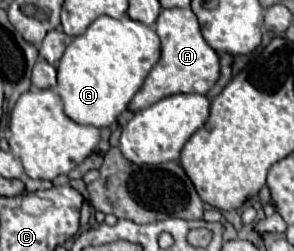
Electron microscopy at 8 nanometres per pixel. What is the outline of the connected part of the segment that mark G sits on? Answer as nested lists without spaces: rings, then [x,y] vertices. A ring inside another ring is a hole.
[[[110,16],[96,18],[88,30],[72,40],[64,56],[58,62],[58,94],[64,102],[64,112],[78,124],[90,124],[96,128],[112,126],[126,110],[132,96],[142,88],[148,72],[160,58],[160,38],[154,28],[122,16],[120,20]]]

